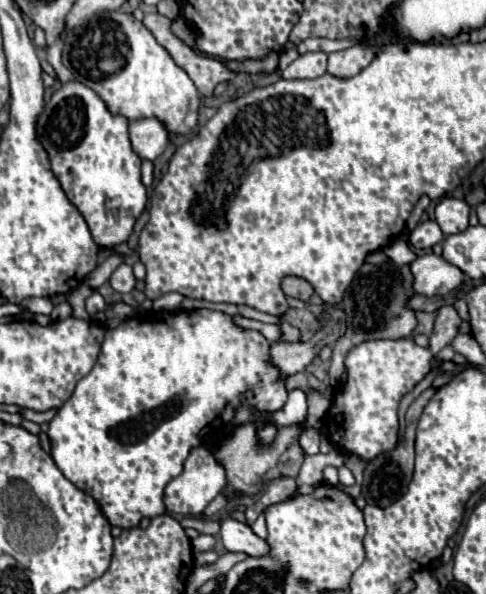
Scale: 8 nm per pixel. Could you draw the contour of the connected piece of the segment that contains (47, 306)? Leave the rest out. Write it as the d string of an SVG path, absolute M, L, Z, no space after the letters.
M27 298L20 304L25 310L34 314L44 314L49 316L54 308L49 298Z

